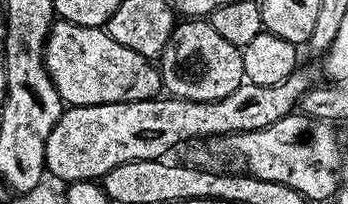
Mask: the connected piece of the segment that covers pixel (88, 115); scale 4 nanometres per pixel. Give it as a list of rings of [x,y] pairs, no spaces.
[[[295,70],[276,86],[256,86],[244,82],[228,98],[216,102],[192,102],[177,98],[129,100],[111,104],[89,104],[65,109],[59,121],[52,126],[44,146],[46,171],[55,181],[73,182],[93,180],[106,176],[108,170],[124,162],[157,160],[165,157],[185,140],[198,142],[211,136],[232,136],[236,132],[255,132],[280,122],[297,109],[298,100],[312,87],[310,76]]]

